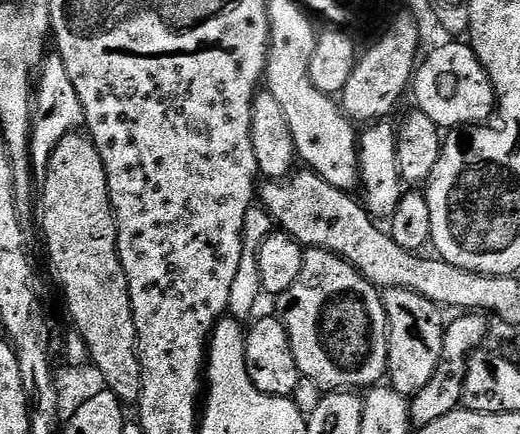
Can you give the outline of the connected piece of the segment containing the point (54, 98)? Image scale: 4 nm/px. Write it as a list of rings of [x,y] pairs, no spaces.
[[[51,52],[44,57],[37,75],[37,85],[33,99],[33,115],[31,118],[31,169],[36,175],[43,176],[53,156],[53,150],[65,136],[76,133],[84,125],[81,96],[77,96],[77,88],[69,78],[63,59],[58,53]]]

